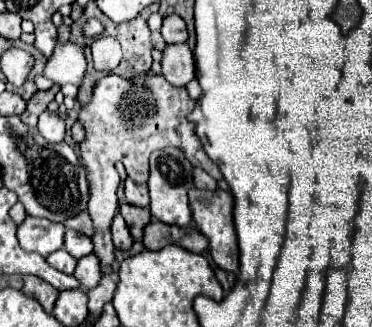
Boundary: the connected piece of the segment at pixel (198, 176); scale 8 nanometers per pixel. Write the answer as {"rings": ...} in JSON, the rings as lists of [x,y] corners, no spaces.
{"rings":[[[193,169],[193,183],[199,189],[215,189],[217,183],[211,175],[207,175],[203,169]]]}

